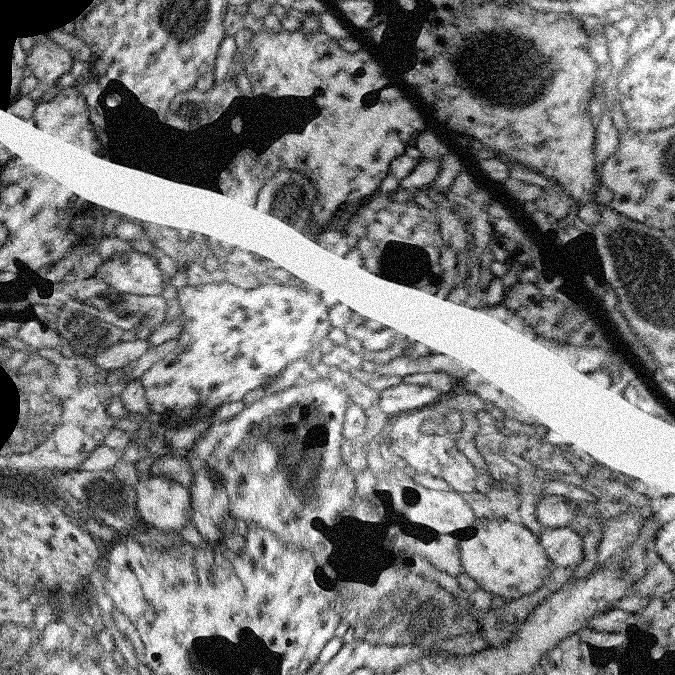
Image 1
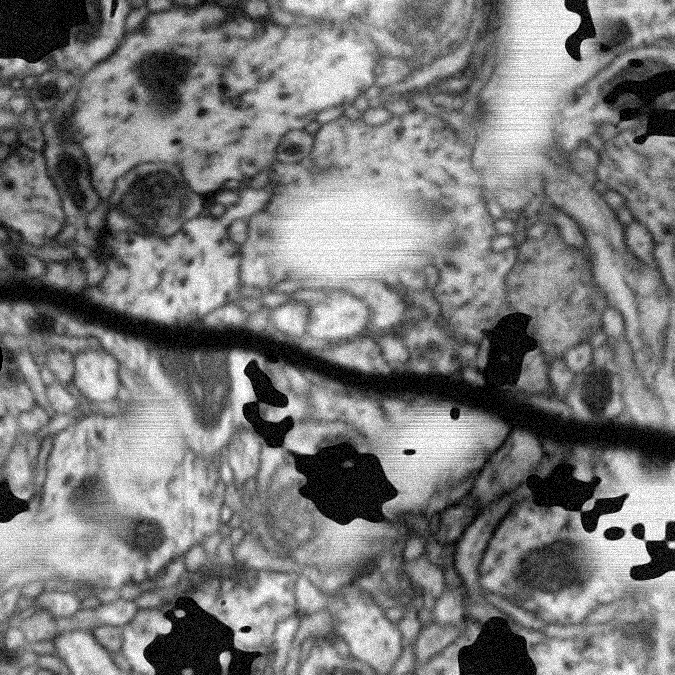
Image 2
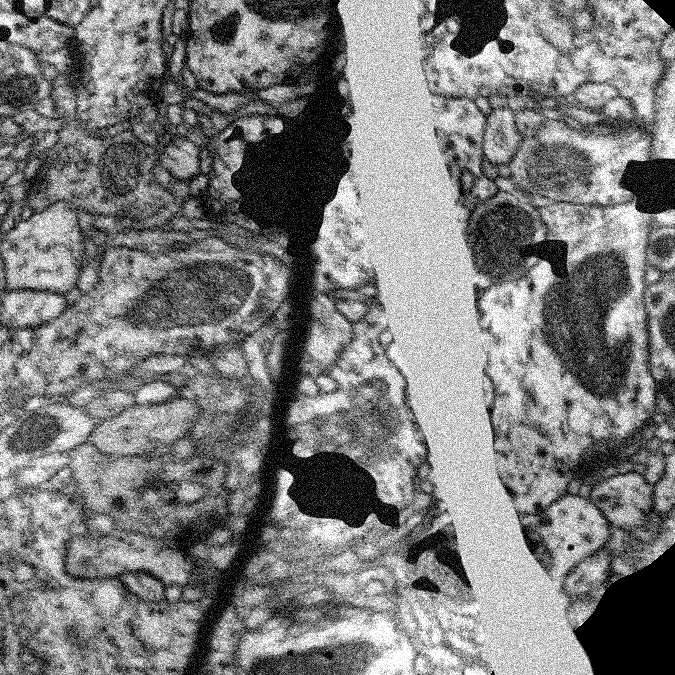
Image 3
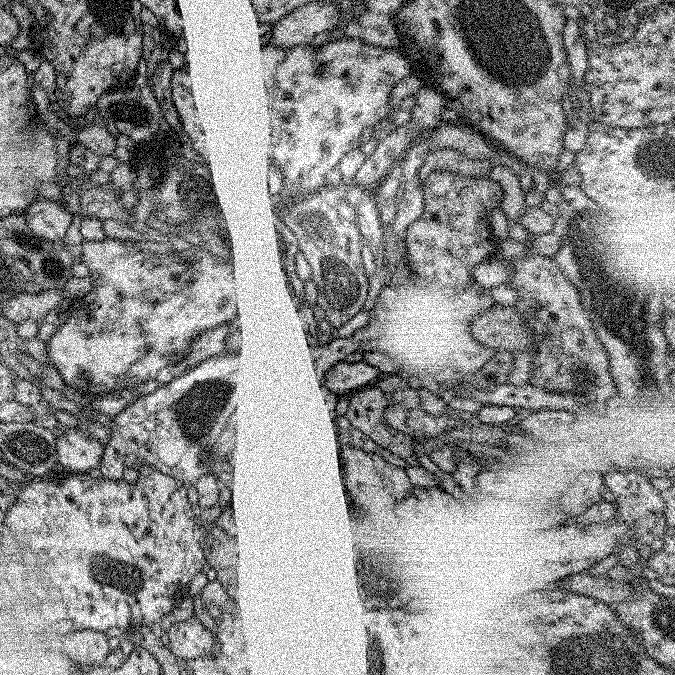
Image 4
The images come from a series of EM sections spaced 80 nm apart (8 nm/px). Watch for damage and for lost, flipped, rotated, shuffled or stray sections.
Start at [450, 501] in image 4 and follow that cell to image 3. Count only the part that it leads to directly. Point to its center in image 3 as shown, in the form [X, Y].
[41, 249]

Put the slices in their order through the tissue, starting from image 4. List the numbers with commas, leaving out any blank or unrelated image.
4, 1, 2, 3

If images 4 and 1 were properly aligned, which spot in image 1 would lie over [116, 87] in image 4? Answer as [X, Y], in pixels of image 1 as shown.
[195, 84]

